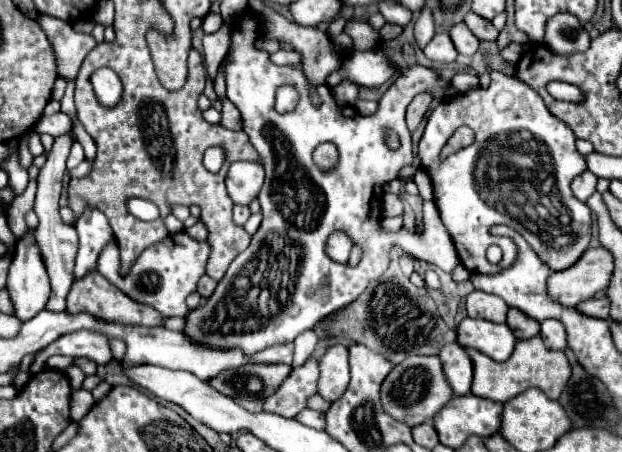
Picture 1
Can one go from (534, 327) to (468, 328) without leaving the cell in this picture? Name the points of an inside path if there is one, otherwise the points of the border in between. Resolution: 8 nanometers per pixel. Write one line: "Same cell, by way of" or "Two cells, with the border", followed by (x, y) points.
Two cells, with the border (505, 323), (510, 327), (510, 330), (514, 333), (514, 336), (517, 338), (517, 340)

